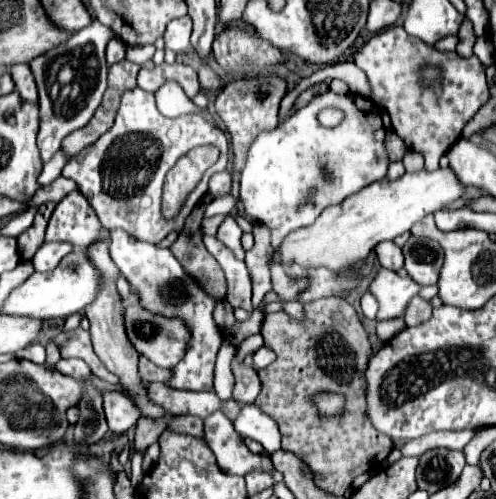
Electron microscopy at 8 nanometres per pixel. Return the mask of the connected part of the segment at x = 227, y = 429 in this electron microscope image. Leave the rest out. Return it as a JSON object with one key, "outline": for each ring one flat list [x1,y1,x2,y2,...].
{"outline":[[219,409,205,421,205,441,209,449,213,451,217,465,221,467,223,473,229,475,247,475,251,471,261,471,261,473,271,473,273,481,279,483,283,481,283,475,273,467,269,455,257,455,251,453,243,437,233,429,231,419]]}

